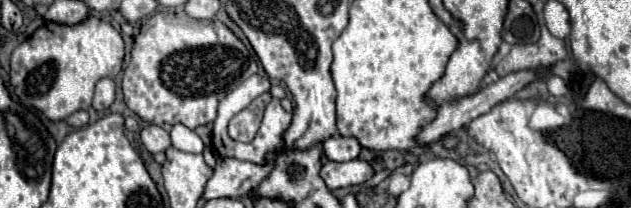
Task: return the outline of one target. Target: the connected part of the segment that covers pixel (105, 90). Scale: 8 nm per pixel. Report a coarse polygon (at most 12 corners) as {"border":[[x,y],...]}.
{"border":[[101,79],[95,87],[93,109],[107,111],[115,101],[115,81]]}

